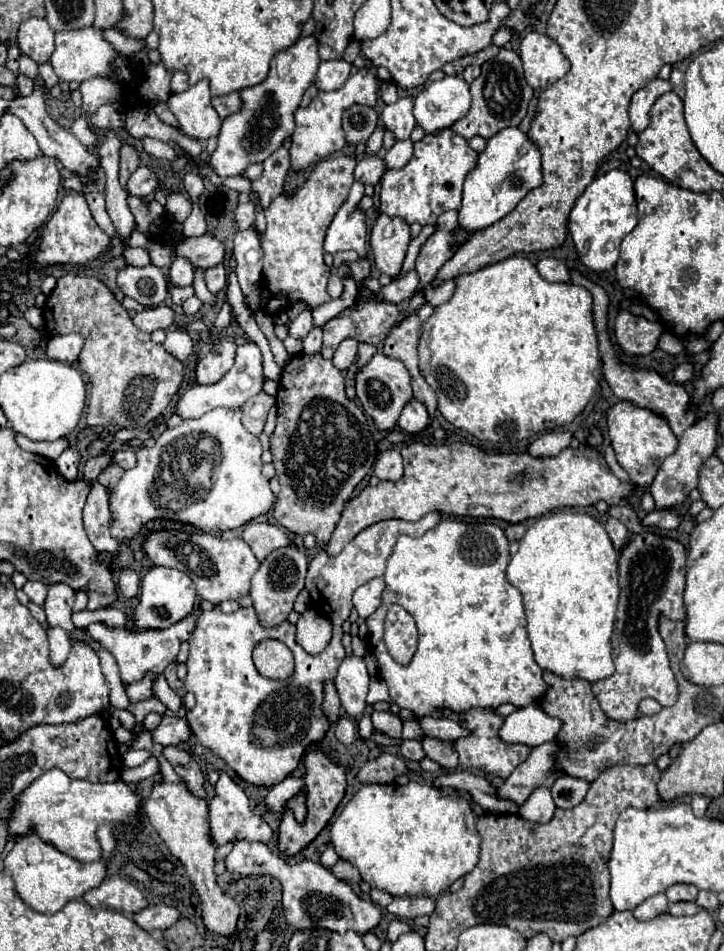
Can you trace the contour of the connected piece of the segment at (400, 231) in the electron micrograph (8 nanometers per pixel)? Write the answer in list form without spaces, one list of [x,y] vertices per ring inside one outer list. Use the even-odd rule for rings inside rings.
[[[380,215],[376,219],[376,225],[370,235],[370,245],[374,251],[374,263],[380,273],[386,273],[390,277],[396,277],[402,269],[402,261],[406,257],[406,247],[410,243],[410,227],[406,221],[398,217],[388,217]],[[390,225],[394,227],[390,237],[384,237],[384,227]]]

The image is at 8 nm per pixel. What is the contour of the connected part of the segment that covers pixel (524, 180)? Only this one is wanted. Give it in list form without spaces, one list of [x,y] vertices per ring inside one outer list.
[[[504,129],[488,139],[486,149],[480,153],[478,165],[468,173],[464,183],[464,199],[460,215],[460,227],[468,233],[486,229],[506,217],[528,191],[542,185],[540,151],[520,129]]]

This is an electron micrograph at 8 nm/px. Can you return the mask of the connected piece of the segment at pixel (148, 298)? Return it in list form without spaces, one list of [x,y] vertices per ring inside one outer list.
[[[156,265],[126,267],[118,273],[118,287],[126,297],[136,299],[144,307],[156,307],[168,297],[166,281]]]

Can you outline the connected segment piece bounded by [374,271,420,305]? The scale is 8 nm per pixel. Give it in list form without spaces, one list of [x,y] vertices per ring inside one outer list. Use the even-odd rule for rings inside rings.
[[[410,271],[406,277],[396,279],[396,281],[392,281],[390,285],[382,287],[380,293],[376,293],[374,297],[376,297],[376,301],[386,301],[386,303],[396,303],[396,305],[400,305],[402,301],[410,299],[410,297],[416,293],[418,287],[420,287],[418,275],[416,275],[414,271]]]

